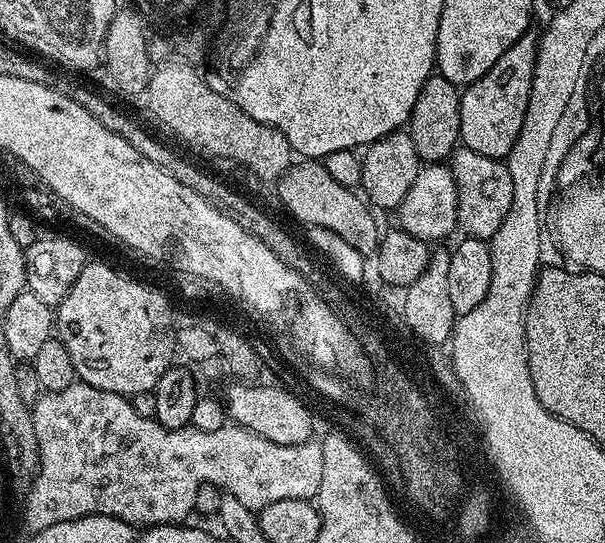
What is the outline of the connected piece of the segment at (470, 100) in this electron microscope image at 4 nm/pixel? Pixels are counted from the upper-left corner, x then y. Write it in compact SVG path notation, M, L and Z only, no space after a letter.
M528 31L481 75L472 85L466 86L459 94L461 103L461 131L459 140L464 146L486 157L506 158L507 152L519 138L521 127L529 107L533 87L533 73L539 54L539 37Z

